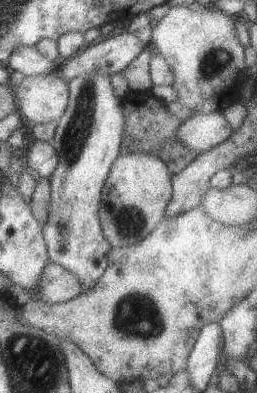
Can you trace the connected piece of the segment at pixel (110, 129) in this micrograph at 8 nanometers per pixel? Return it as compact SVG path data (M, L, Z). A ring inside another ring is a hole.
M86 74L66 81L68 86L68 103L63 114L57 120L56 131L51 146L58 156L58 163L49 178L49 210L48 219L42 226L42 237L48 254L48 262L62 266L72 272L83 284L85 292L107 266L110 244L103 236L98 208L101 198L101 187L105 182L113 161L121 154L122 136L124 133L124 112L122 98L115 95L109 83L109 75Z

